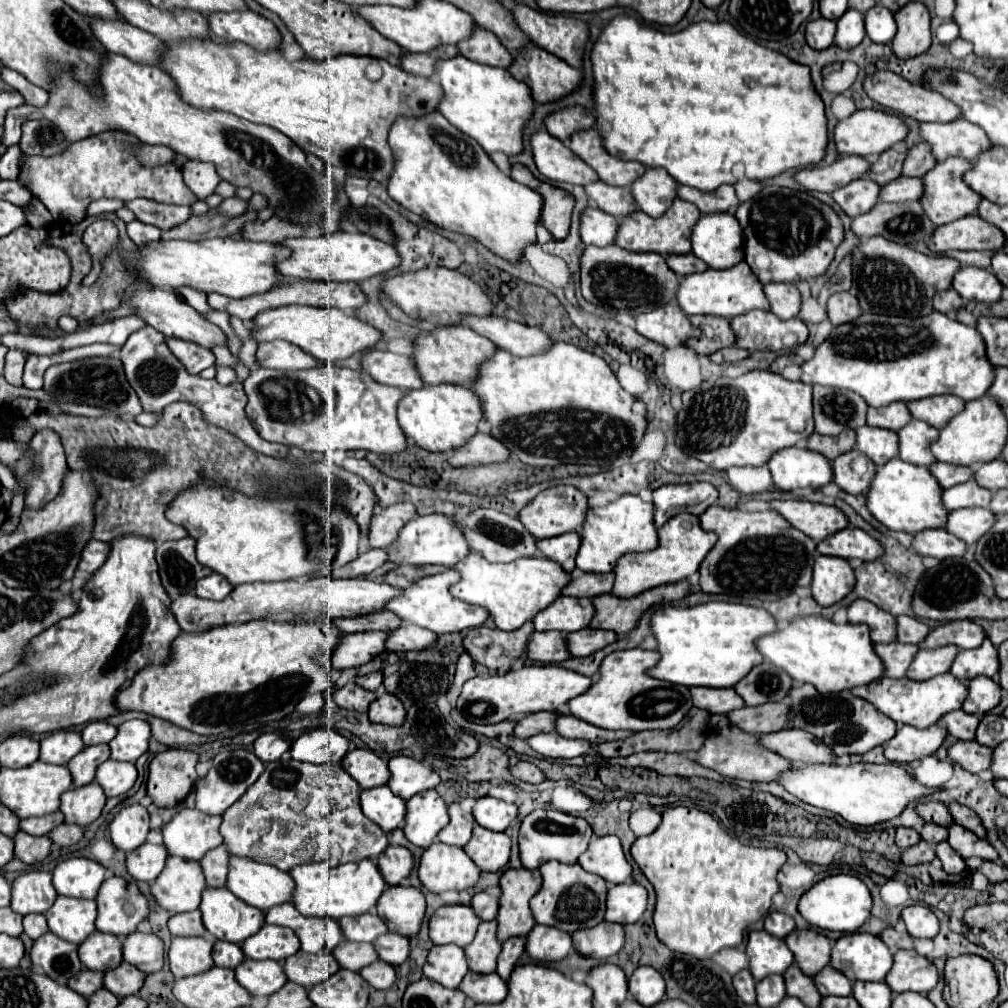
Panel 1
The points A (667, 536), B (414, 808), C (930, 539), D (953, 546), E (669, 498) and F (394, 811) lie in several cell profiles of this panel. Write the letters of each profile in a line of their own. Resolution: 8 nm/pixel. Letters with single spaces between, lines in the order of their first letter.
A
B
C D
E
F

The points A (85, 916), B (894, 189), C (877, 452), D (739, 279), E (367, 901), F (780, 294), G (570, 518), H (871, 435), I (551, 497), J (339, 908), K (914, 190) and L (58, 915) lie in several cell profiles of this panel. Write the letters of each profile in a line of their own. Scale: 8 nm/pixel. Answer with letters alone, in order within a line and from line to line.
A L
B K
C H
D
E J
F
G I

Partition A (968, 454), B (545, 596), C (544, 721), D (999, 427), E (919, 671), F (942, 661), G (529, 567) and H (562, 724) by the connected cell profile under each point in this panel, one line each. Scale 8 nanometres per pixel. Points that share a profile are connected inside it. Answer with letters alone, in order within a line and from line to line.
A D
B G
C
E F
H

